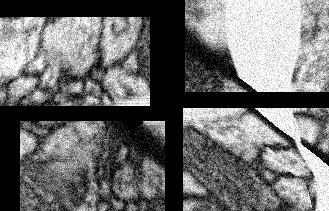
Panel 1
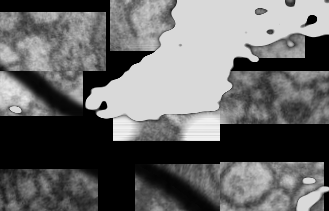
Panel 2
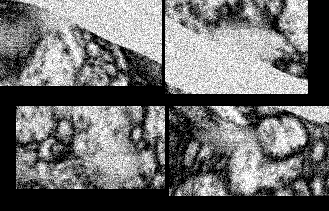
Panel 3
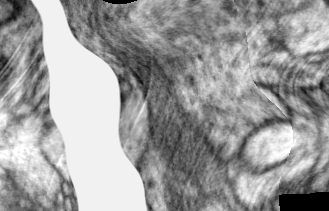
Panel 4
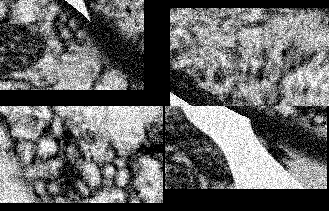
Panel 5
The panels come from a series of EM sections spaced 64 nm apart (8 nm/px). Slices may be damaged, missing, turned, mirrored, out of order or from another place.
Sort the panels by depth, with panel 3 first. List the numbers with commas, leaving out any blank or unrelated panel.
3, 2, 4, 5, 1

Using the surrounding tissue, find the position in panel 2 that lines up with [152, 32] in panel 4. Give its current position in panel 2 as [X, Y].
[155, 24]

